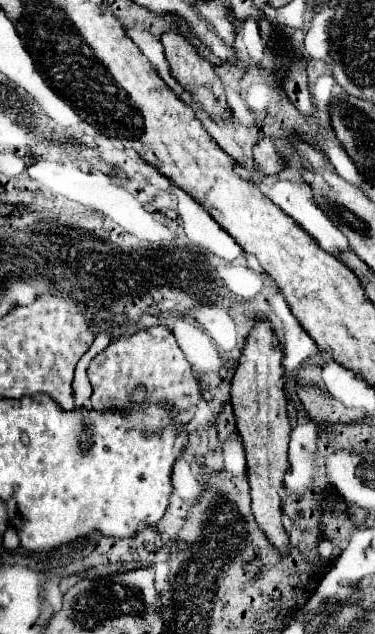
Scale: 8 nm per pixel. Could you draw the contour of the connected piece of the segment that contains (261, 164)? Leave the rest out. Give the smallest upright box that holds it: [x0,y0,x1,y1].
[254,138,282,174]

